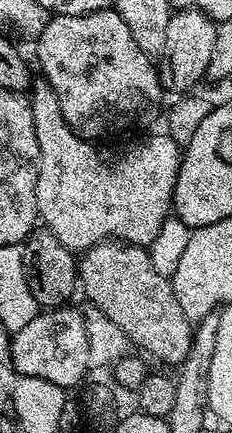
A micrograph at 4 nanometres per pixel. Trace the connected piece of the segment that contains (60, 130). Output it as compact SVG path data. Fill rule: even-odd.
M34 81L28 99L41 153L35 200L44 229L50 230L67 249L74 252L84 252L106 240L124 240L135 246L148 247L155 236L159 236L159 228L171 214L177 169L181 167L181 154L176 140L169 137L168 133L161 132L154 138L143 139L122 158L105 162L104 156L93 147L96 145L76 134L67 120L63 120L63 112L59 112L59 100L49 82Z

